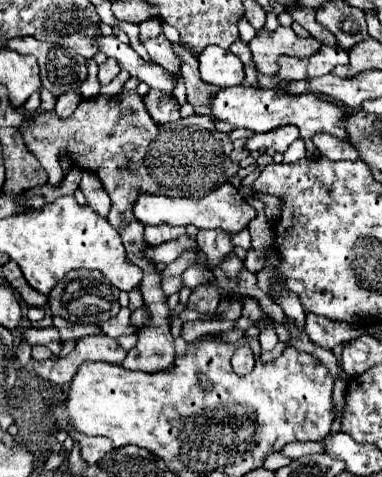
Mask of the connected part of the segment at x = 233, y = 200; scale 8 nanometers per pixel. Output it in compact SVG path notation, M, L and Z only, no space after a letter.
M223 184L219 190L211 192L203 200L195 198L165 198L141 194L133 206L133 214L143 224L169 224L169 226L195 226L199 230L223 230L225 234L237 234L249 226L255 218L255 208L249 206L231 184Z

